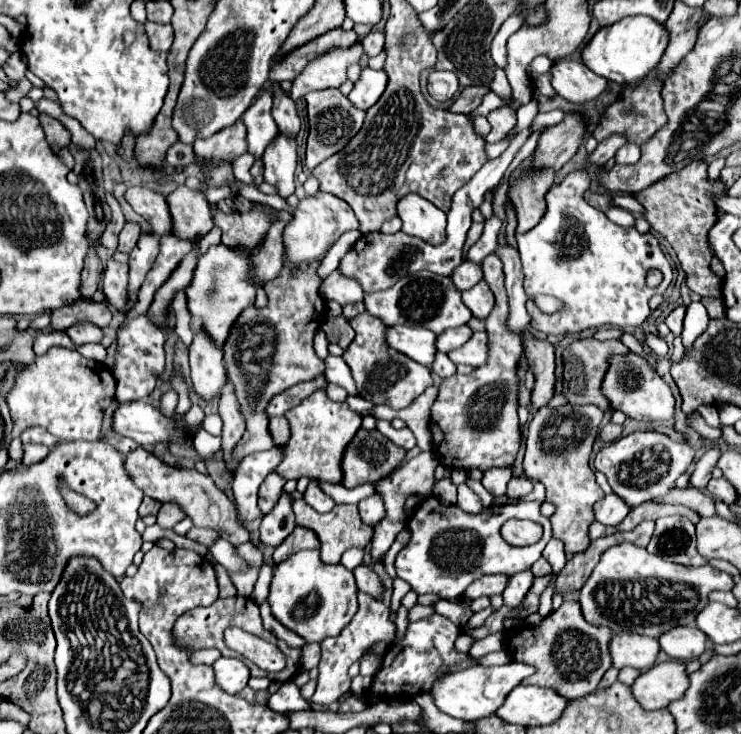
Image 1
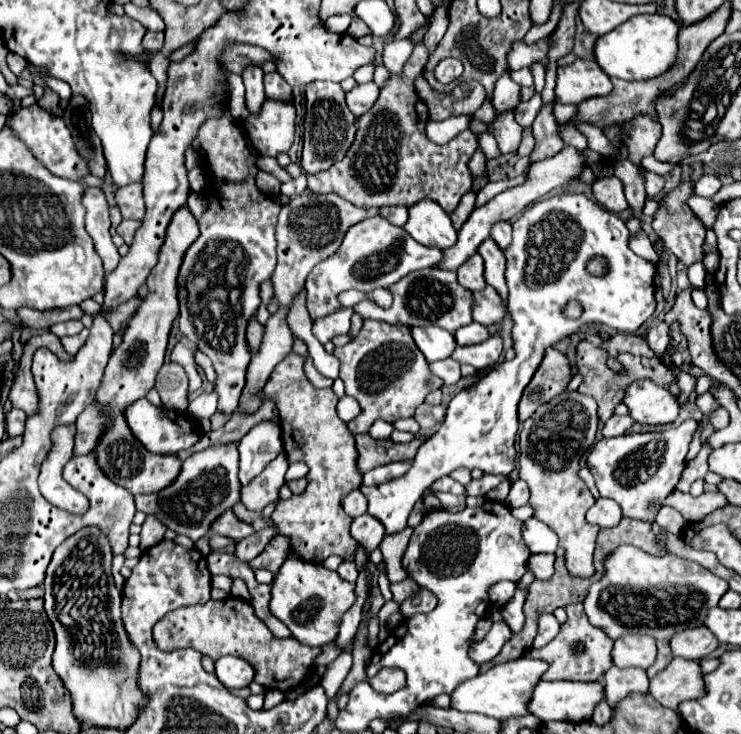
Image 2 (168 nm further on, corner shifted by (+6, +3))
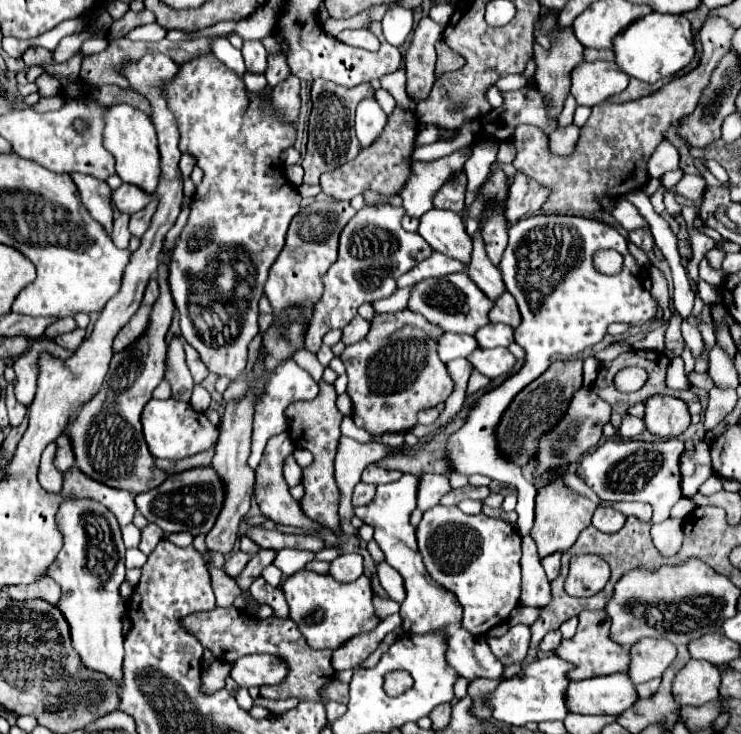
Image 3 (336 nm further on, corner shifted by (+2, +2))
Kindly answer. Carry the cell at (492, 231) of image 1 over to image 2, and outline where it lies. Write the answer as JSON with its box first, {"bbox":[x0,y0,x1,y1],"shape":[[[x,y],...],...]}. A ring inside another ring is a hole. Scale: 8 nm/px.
{"bbox":[441,146,585,270],"shape":[[[565,146],[557,156],[551,156],[551,158],[545,158],[545,160],[539,160],[539,162],[531,164],[529,172],[527,172],[527,180],[523,184],[503,190],[501,194],[497,194],[495,198],[491,198],[487,204],[477,206],[471,212],[469,220],[463,224],[463,228],[459,232],[457,242],[451,248],[443,250],[443,264],[441,264],[441,268],[445,268],[445,270],[457,270],[469,256],[473,256],[477,252],[479,244],[489,238],[489,232],[495,226],[495,222],[511,220],[511,218],[517,216],[517,212],[521,212],[529,204],[533,204],[535,200],[539,200],[539,198],[543,198],[547,194],[559,192],[569,180],[579,178],[581,172],[583,172],[583,168],[585,168],[585,154],[583,154],[583,150],[577,150],[573,146]]]}

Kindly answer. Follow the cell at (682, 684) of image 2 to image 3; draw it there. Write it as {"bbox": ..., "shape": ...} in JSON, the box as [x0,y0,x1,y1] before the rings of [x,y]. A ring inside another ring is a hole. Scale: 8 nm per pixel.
{"bbox":[673,659,721,707],"shape":[[[691,659],[673,681],[673,695],[677,703],[701,707],[719,697],[721,673],[709,661]]]}

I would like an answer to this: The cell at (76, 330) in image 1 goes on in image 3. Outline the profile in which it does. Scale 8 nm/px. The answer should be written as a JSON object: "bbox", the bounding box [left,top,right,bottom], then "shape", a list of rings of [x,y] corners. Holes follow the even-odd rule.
{"bbox":[43,317,77,339],"shape":[[[73,317],[57,319],[57,321],[53,321],[53,323],[51,323],[51,325],[45,329],[43,337],[55,339],[57,335],[61,335],[61,333],[69,333],[69,331],[73,331],[73,329],[77,329],[77,325],[75,325],[75,319],[73,319]]]}

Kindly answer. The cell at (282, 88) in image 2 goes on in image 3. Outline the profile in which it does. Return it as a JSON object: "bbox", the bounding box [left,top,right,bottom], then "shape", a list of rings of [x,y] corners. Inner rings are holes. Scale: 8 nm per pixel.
{"bbox":[265,53,289,87],"shape":[[[269,53],[267,55],[267,71],[265,71],[265,77],[267,77],[267,83],[273,87],[277,83],[281,83],[287,75],[289,75],[289,65],[287,65],[287,59],[283,53]]]}

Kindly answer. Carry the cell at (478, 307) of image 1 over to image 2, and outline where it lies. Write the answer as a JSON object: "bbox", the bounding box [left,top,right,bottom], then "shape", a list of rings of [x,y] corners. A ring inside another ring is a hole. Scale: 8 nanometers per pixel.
{"bbox":[473,286,505,326],"shape":[[[485,286],[479,292],[473,292],[473,320],[483,324],[483,326],[491,326],[491,324],[499,324],[505,316],[505,306],[501,304],[499,294],[495,292],[495,288]]]}

